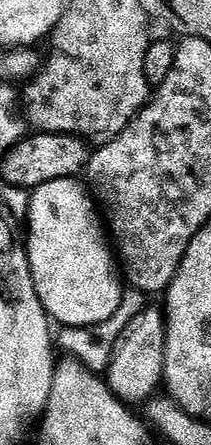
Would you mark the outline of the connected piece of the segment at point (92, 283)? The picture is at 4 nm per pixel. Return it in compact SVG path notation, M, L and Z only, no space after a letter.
M75 178L45 182L30 193L31 205L27 208L25 243L35 289L48 317L63 328L92 328L105 323L118 310L125 291L97 219L97 205L79 182Z

